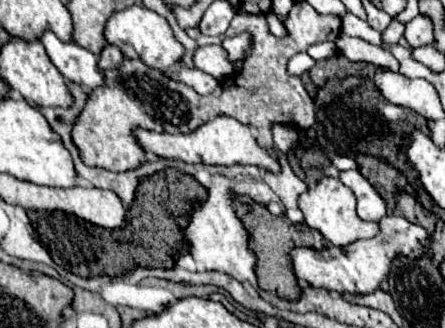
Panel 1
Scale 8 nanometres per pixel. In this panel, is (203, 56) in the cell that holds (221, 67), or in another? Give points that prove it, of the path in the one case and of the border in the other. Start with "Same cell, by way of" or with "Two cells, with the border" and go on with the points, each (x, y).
Same cell, by way of (212, 66)

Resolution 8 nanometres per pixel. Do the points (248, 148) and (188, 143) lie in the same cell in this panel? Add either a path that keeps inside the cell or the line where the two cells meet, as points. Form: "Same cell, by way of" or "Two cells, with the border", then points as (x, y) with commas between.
Same cell, by way of (220, 139)

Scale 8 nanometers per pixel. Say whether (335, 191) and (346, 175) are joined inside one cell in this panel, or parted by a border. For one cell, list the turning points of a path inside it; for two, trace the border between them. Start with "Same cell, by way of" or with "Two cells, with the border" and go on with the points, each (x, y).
Two cells, with the border (339, 178), (345, 186), (353, 190), (353, 194), (356, 196), (357, 216), (361, 220), (378, 224)

